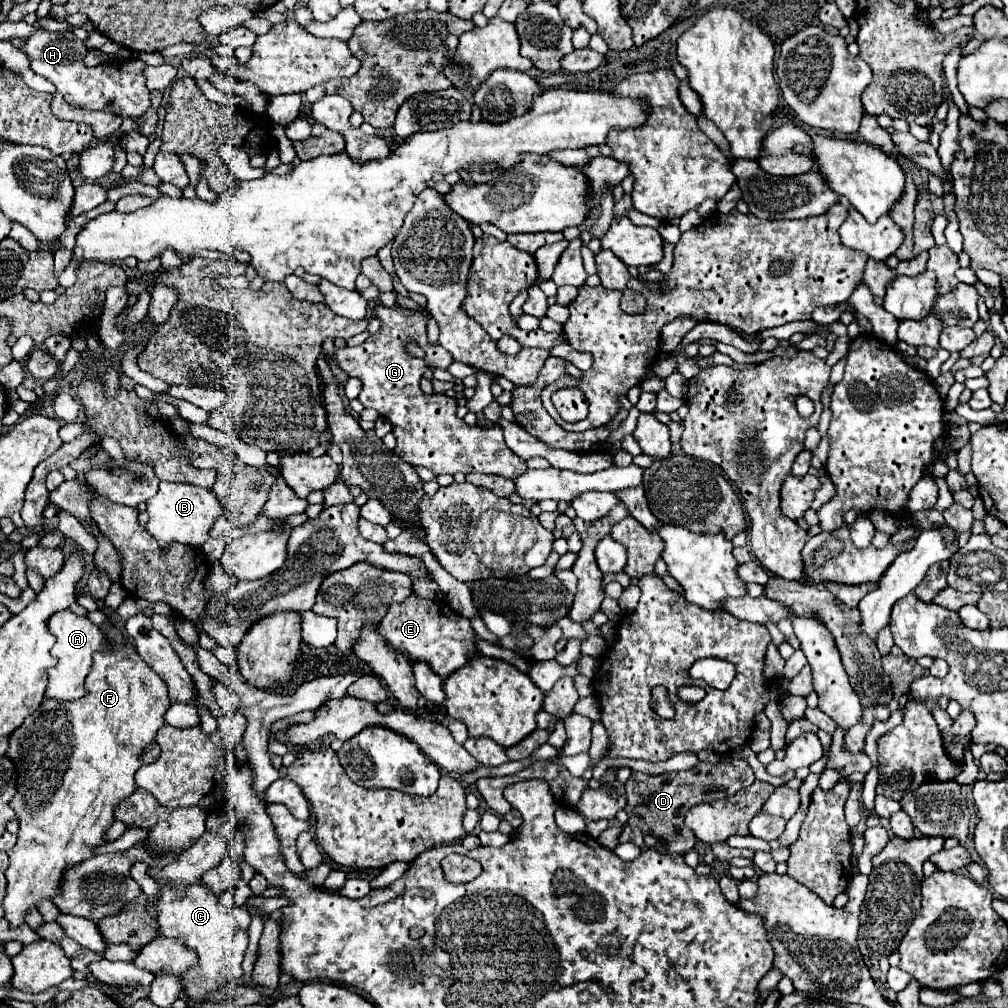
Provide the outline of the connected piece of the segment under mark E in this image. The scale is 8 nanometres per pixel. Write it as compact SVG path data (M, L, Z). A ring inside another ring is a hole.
M411 596L401 604L393 604L389 606L385 618L377 624L377 630L395 650L407 656L411 664L427 662L441 678L447 678L451 672L459 670L471 660L471 654L479 652L475 642L477 634L471 622L439 600L417 600Z

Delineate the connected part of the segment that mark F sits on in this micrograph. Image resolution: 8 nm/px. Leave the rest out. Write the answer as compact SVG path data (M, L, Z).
M109 644L109 652L105 654L95 654L95 664L87 676L87 696L81 698L81 700L73 700L73 702L59 702L59 700L45 700L31 716L25 718L25 722L9 736L9 750L7 750L7 756L15 760L15 766L17 766L17 772L19 772L19 788L17 788L17 796L11 800L11 806L17 814L17 820L19 820L19 840L17 840L17 846L13 846L9 850L9 868L5 872L7 876L7 894L5 894L5 900L3 900L3 908L5 908L5 920L9 922L9 926L17 928L25 922L27 914L31 908L37 908L41 904L41 900L51 900L59 894L59 888L63 886L63 874L65 870L69 870L71 866L95 856L95 850L103 844L107 844L105 840L105 834L107 830L111 828L111 824L115 822L115 806L119 806L119 802L123 798L129 798L129 794L133 794L133 790L137 788L135 784L135 772L143 766L143 750L147 746L151 746L155 742L155 734L157 730L165 724L165 712L169 710L171 702L169 702L169 696L167 696L167 686L165 682L143 662L143 658L139 658L139 654L135 652L135 648L131 648L129 644L121 650L115 650L111 644Z

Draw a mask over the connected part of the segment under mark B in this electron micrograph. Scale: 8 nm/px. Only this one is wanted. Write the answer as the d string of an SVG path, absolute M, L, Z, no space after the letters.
M161 482L159 492L147 500L147 532L159 542L159 546L169 546L171 542L181 542L187 546L203 546L209 538L209 530L213 522L221 516L223 506L217 494L209 488L179 484L179 482Z

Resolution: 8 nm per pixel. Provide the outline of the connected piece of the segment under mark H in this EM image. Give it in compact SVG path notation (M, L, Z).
M35 30L31 36L27 36L21 52L27 54L31 70L51 80L57 92L61 92L71 106L89 110L109 110L123 118L141 116L151 108L149 90L143 78L143 70L147 64L139 58L99 64L91 68L83 62L87 54L87 46L83 40L79 40L71 32L49 32L49 30Z

